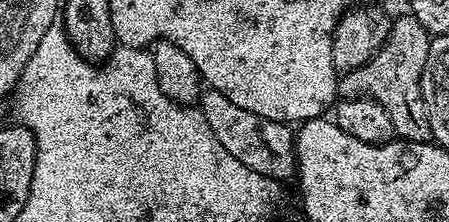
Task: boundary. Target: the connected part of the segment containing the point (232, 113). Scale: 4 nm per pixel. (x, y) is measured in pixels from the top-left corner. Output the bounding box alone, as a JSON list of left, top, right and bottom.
[199,88,297,183]

